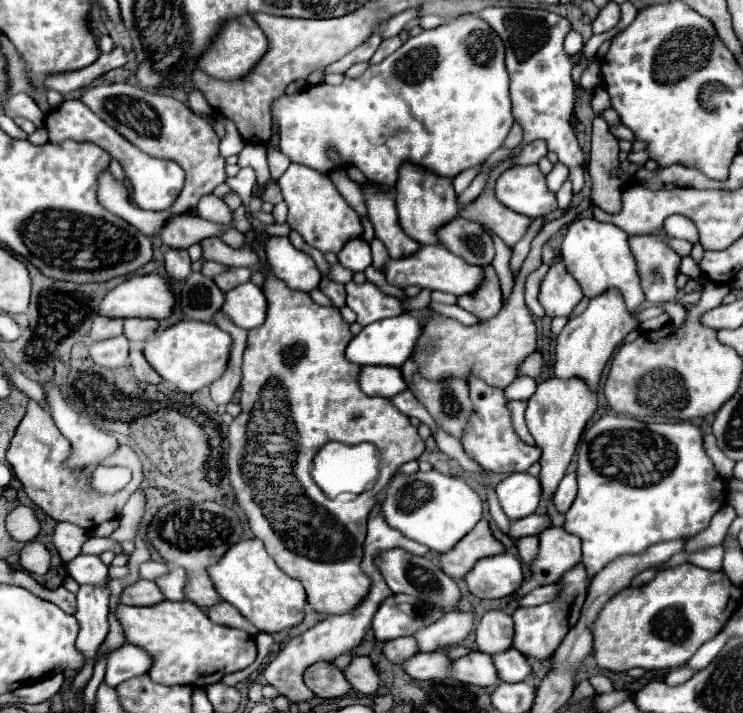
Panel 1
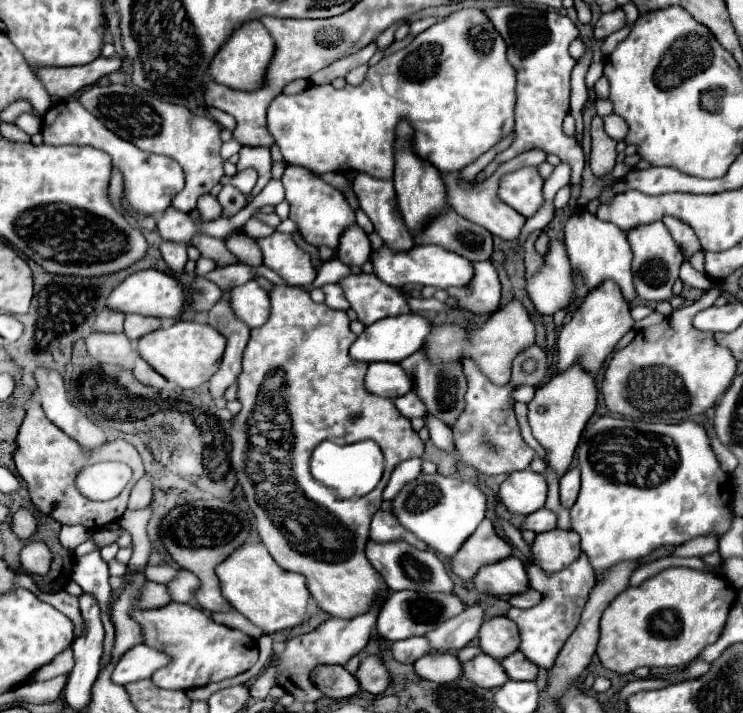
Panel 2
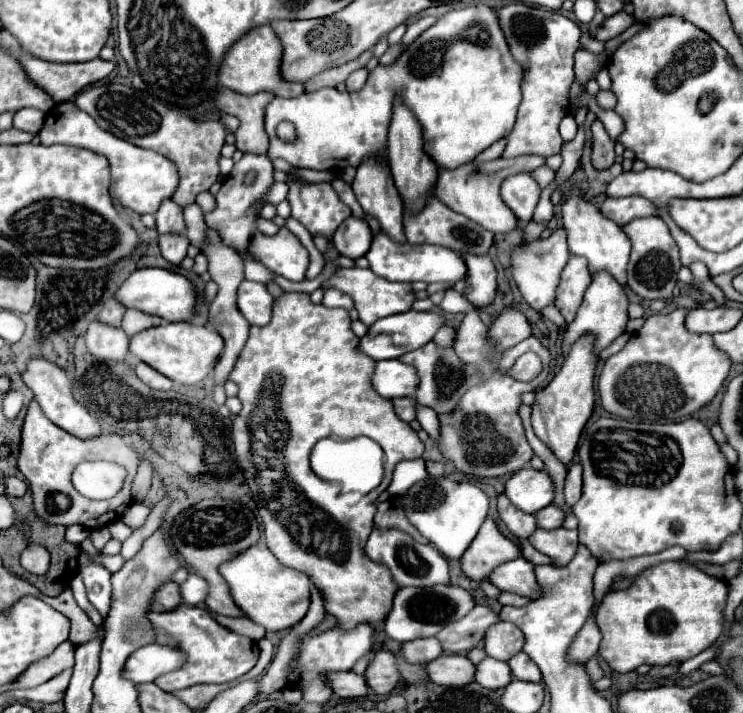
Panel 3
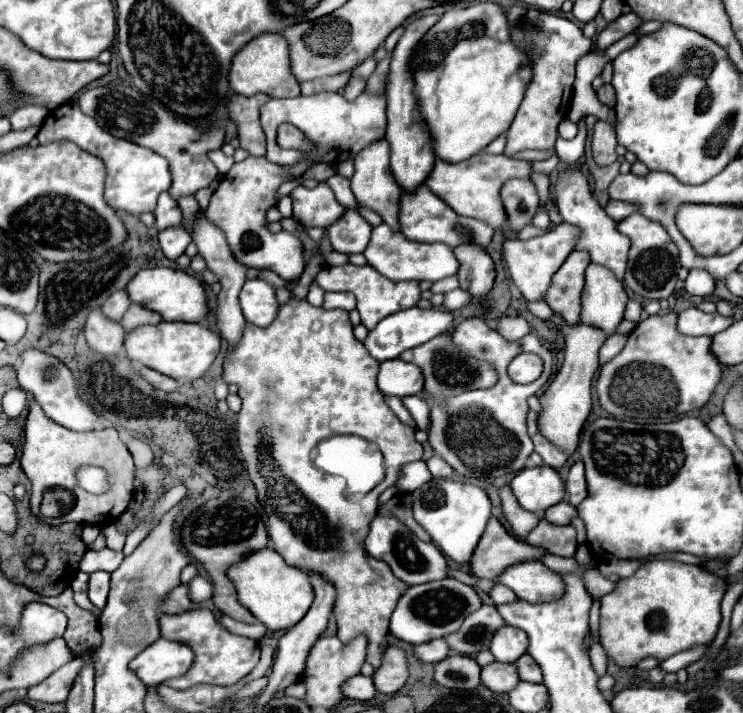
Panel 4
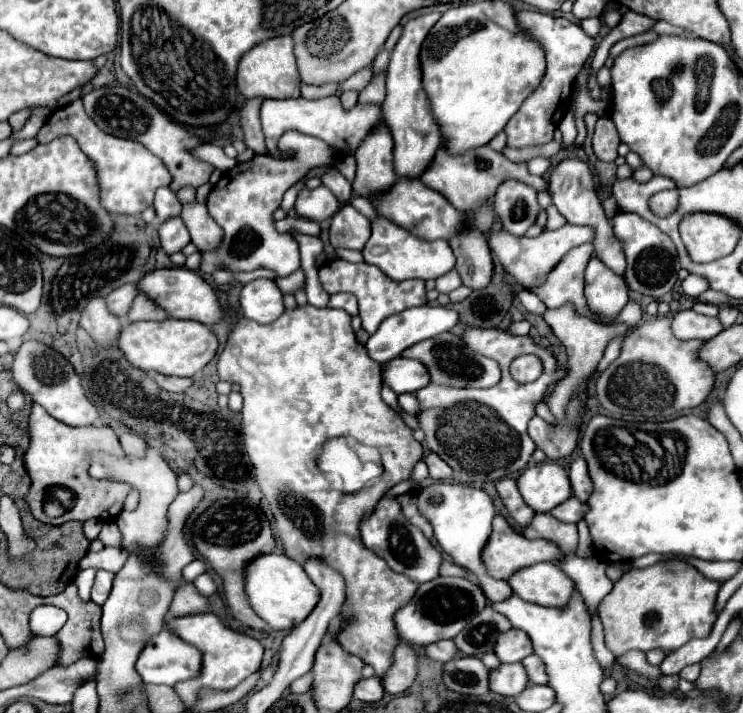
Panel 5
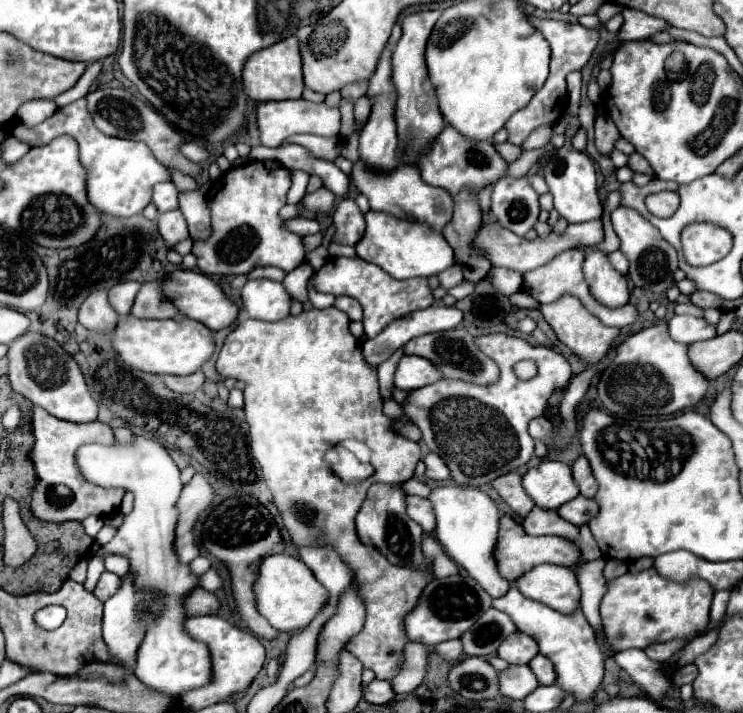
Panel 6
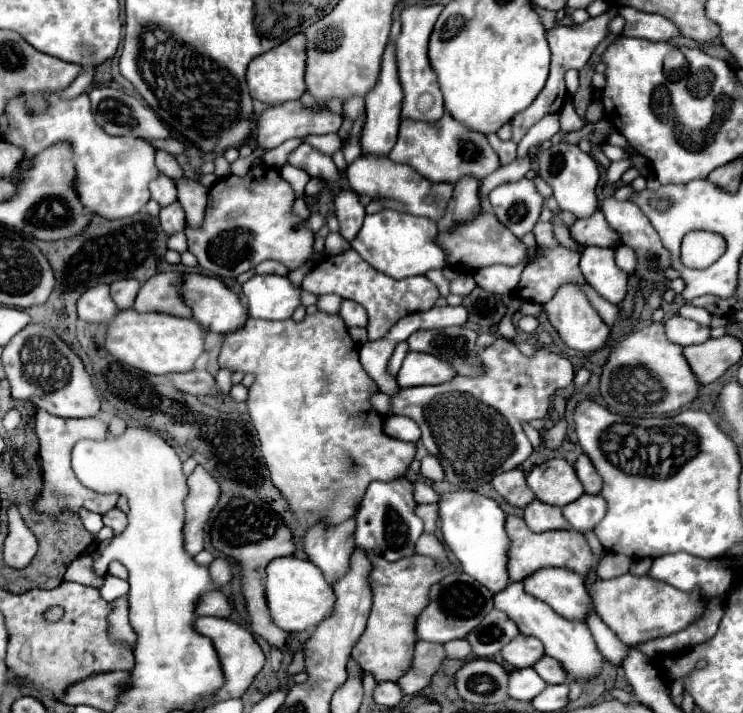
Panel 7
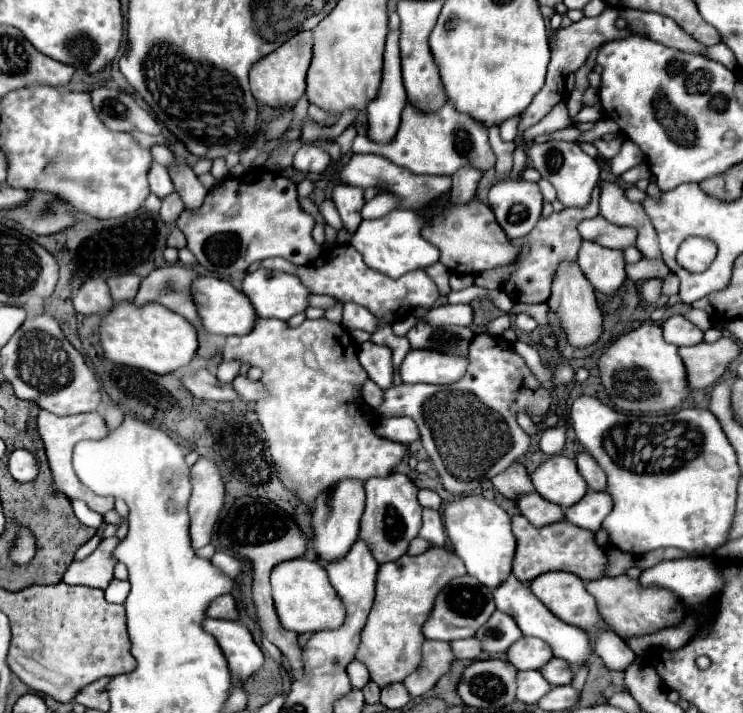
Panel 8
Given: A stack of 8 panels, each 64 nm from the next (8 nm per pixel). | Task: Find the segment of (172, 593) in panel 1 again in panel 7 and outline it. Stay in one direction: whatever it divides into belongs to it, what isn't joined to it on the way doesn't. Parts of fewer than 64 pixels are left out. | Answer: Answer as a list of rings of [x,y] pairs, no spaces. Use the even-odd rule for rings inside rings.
[[[218,558],[210,564],[210,578],[218,584],[224,586],[230,582],[230,564],[226,558]]]

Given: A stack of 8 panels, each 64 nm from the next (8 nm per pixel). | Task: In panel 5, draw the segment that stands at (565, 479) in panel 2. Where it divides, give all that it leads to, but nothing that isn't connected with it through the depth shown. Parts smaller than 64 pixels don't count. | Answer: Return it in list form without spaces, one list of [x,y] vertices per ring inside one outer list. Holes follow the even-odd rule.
[[[576,458],[570,466],[570,484],[572,484],[572,496],[578,498],[580,502],[586,502],[588,496],[592,494],[592,482],[588,478],[588,470],[586,470],[586,462],[584,458]]]

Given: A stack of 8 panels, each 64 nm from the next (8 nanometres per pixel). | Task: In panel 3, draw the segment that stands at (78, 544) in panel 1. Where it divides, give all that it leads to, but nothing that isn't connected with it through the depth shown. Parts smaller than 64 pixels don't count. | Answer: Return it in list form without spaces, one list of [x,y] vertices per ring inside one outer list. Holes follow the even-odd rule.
[[[68,526],[64,538],[66,538],[66,542],[78,546],[78,544],[82,544],[88,538],[88,532],[86,532],[84,526]]]

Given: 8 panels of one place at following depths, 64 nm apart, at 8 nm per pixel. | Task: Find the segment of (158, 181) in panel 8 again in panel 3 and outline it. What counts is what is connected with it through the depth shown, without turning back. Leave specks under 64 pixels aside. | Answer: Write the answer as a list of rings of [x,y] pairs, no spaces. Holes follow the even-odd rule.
[[[172,200],[164,202],[156,212],[156,230],[160,234],[186,234],[186,222],[182,216],[182,208],[176,206]]]

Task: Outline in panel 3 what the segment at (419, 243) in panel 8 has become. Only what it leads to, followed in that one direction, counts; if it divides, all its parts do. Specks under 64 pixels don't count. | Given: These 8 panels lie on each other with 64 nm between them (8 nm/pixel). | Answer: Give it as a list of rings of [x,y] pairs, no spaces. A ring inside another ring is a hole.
[[[378,234],[372,240],[372,246],[366,254],[368,262],[370,262],[370,270],[380,276],[386,278],[390,282],[442,282],[442,284],[454,284],[458,280],[462,280],[468,272],[464,258],[458,252],[452,252],[444,246],[434,246],[434,244],[394,244],[386,234]]]

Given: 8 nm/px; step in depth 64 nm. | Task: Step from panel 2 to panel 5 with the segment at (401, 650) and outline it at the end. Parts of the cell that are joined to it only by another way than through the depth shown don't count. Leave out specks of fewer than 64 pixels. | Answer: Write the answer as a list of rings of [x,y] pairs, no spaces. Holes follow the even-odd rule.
[[[438,640],[438,642],[430,644],[430,646],[424,646],[422,650],[424,650],[424,654],[426,654],[430,660],[436,660],[436,662],[448,662],[448,660],[452,660],[452,658],[456,656],[456,652],[458,652],[452,640]]]

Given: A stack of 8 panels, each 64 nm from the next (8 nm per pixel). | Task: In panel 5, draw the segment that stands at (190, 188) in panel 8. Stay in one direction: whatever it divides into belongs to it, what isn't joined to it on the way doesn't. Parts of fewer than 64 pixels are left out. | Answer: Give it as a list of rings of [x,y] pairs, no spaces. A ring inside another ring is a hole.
[[[194,202],[182,206],[182,216],[180,216],[192,236],[192,242],[200,252],[210,252],[216,250],[216,246],[222,244],[224,230],[210,218],[208,210],[204,204]]]

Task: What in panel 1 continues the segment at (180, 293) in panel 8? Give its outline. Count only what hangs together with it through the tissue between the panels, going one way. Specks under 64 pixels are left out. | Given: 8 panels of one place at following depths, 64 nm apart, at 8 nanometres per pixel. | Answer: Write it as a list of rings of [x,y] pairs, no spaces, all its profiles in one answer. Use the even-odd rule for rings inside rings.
[[[142,318],[124,320],[124,336],[132,342],[144,342],[156,332],[156,328],[158,328],[156,320],[142,320]]]

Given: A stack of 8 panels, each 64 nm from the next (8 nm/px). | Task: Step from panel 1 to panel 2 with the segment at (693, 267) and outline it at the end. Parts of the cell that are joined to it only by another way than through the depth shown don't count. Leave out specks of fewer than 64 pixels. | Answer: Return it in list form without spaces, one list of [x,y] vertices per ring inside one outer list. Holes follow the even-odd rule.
[[[684,261],[680,267],[679,278],[693,288],[703,291],[708,290],[712,286],[712,281],[704,274],[696,271],[688,261]]]

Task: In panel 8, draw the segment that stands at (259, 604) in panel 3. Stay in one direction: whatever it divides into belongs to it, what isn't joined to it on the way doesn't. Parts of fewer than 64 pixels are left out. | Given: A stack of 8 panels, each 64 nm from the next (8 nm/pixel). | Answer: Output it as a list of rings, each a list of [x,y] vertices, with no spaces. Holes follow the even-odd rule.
[[[294,558],[294,560],[286,560],[280,562],[272,568],[272,600],[274,600],[274,608],[278,614],[280,624],[286,630],[292,632],[316,632],[316,630],[324,630],[324,628],[336,628],[342,624],[344,620],[344,606],[336,594],[336,590],[332,590],[332,584],[328,582],[328,574],[326,570],[312,560],[306,558]]]

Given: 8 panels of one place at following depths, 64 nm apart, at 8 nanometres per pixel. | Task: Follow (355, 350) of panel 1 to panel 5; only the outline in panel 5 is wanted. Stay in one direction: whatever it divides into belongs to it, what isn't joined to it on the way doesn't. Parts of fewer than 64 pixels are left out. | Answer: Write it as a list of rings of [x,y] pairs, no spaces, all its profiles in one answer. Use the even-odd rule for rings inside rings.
[[[418,306],[418,308],[408,308],[400,314],[394,314],[394,316],[388,316],[380,326],[378,330],[368,338],[366,342],[366,350],[370,354],[372,360],[384,364],[384,362],[390,362],[392,358],[400,356],[402,350],[422,342],[422,340],[428,340],[428,338],[434,338],[442,332],[450,332],[454,326],[458,324],[458,312],[448,308],[448,306]]]

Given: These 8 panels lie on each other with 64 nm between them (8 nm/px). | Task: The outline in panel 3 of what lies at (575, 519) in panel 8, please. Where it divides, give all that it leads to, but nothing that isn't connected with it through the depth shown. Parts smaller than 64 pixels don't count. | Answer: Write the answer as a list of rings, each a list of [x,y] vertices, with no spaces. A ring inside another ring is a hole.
[[[546,506],[544,510],[536,512],[536,526],[544,528],[544,530],[554,530],[560,528],[564,520],[564,512],[558,506]]]

